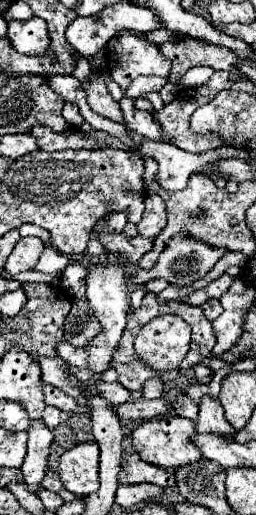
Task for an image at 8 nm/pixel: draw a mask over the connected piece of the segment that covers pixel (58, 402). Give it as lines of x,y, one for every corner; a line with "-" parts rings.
43,385
43,393
45,393
45,403
51,407
57,407
61,411
69,411
69,413
87,413
89,411
89,403
87,405
79,405
73,397
65,395
61,389
53,387
53,385

